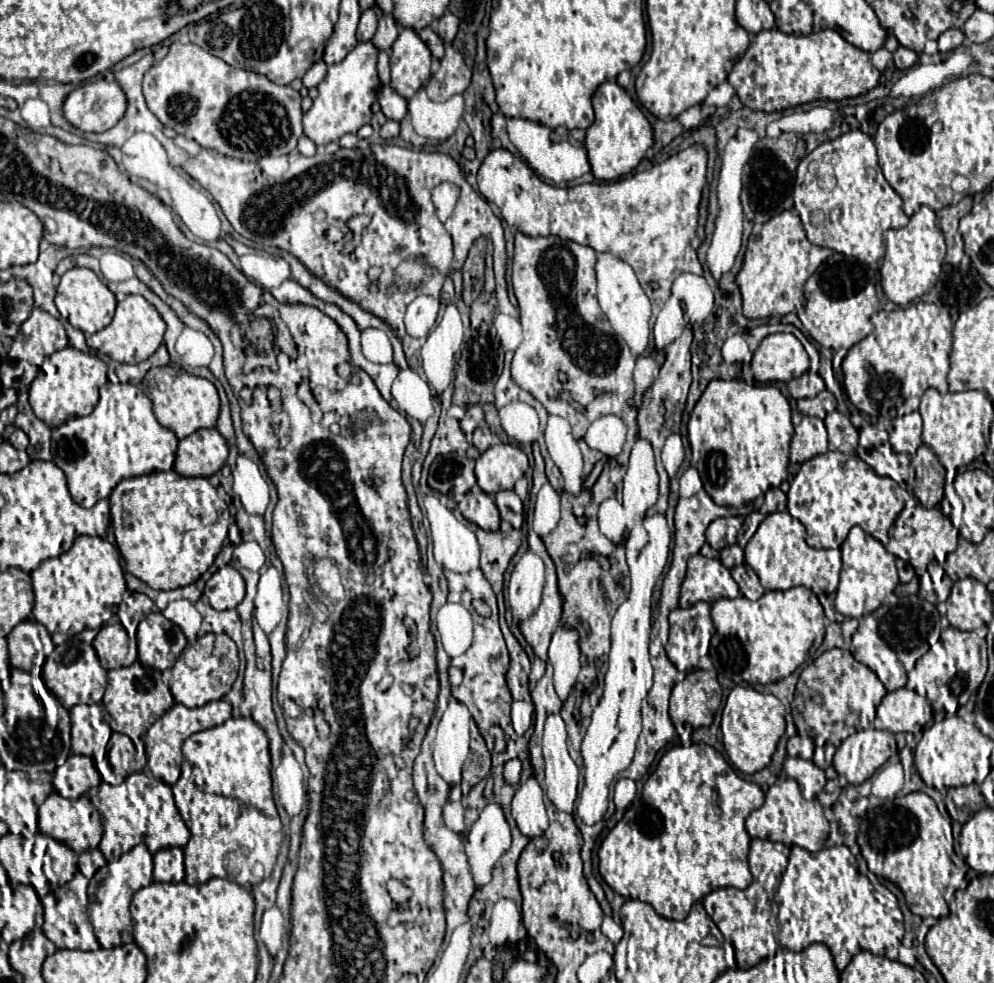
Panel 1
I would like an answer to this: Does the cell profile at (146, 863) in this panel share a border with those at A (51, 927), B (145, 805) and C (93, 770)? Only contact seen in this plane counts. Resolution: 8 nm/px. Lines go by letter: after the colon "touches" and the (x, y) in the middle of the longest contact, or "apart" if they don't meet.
A: touches (92, 925)
B: touches (130, 849)
C: apart

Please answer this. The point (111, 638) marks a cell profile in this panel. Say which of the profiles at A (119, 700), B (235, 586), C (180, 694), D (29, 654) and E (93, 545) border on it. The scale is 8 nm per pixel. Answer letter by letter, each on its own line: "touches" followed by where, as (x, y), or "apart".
A: touches (115, 668)
B: apart
C: apart
D: apart
E: touches (105, 623)

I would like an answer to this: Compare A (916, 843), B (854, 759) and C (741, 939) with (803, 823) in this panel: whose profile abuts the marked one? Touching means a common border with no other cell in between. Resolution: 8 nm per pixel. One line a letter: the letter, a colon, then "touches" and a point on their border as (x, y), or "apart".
A: apart
B: apart
C: touches (772, 840)

